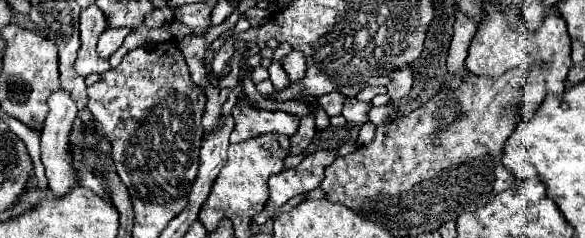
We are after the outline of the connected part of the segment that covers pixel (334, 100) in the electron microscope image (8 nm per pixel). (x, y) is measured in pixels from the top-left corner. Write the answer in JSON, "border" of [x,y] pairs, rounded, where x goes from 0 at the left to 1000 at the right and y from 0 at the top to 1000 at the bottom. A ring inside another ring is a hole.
{"border":[[[562,391],[562,399],[552,399],[549,416],[545,416],[545,441],[556,458],[556,475],[562,483],[562,492],[573,492],[573,483],[583,483],[583,466],[586,466],[586,441],[590,441],[590,399],[583,399],[583,391]]]}

